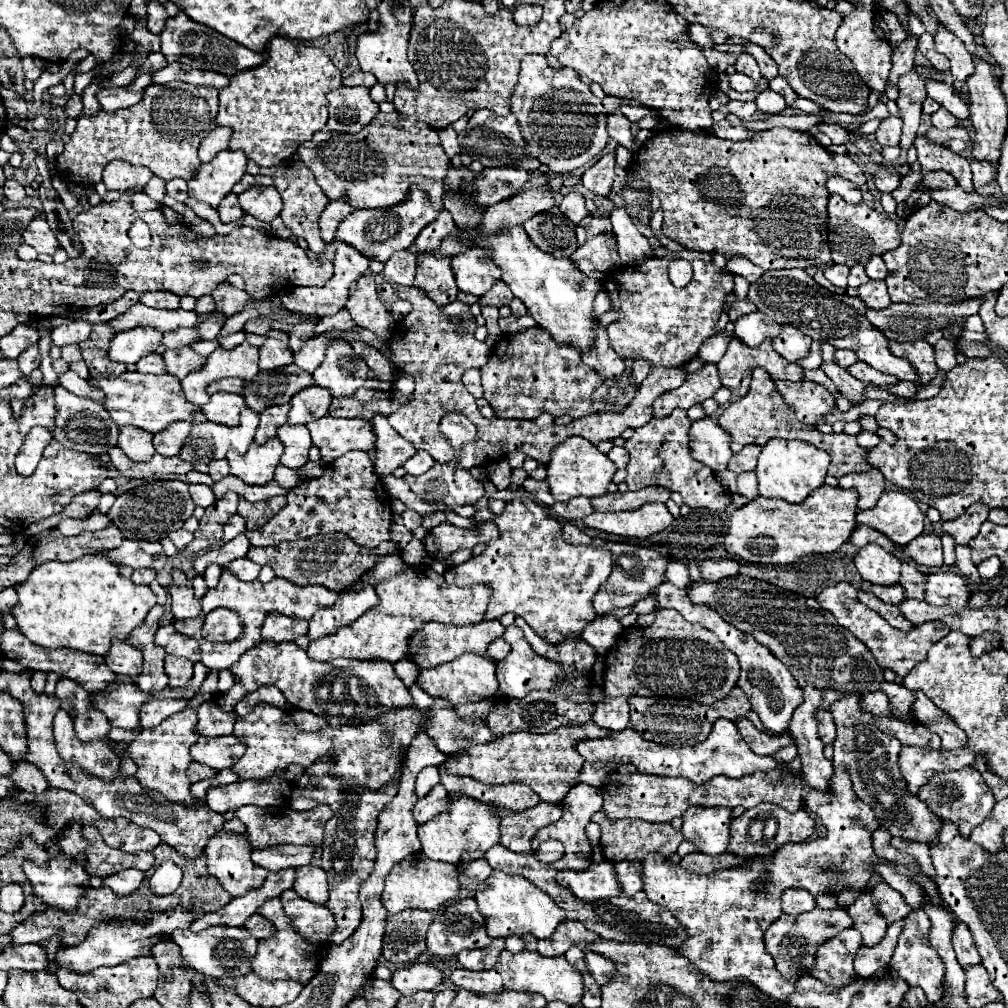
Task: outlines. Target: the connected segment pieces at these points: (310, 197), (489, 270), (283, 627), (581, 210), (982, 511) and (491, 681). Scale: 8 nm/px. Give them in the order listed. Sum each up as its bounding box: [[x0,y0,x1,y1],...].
[[274,156,328,254],[452,248,500,296],[262,612,308,644],[558,192,588,224],[942,504,990,544],[418,654,498,704]]

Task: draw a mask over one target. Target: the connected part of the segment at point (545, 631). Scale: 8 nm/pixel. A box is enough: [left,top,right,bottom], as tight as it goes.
[444,498,612,644]

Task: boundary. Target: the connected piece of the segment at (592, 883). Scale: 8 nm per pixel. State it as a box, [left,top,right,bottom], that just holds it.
[556,860,620,902]

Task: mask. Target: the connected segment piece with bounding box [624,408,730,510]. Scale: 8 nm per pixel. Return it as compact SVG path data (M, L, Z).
M676 408L672 416L652 418L648 424L636 428L634 436L628 438L624 444L624 448L630 454L630 462L626 466L628 470L626 484L630 490L640 490L646 486L662 486L672 492L680 492L684 504L688 504L690 508L722 510L730 504L730 494L718 484L714 472L708 466L696 462L690 456L688 430L690 418L682 408Z

